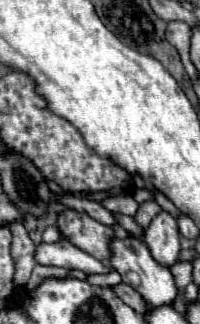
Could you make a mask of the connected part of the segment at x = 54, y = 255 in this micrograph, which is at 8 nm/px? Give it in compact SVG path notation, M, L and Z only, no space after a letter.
M61 238L55 244L39 244L35 260L39 264L49 264L49 266L61 266L69 270L83 270L87 274L107 274L111 272L109 264L103 260L93 258L91 254L79 250L65 238Z

